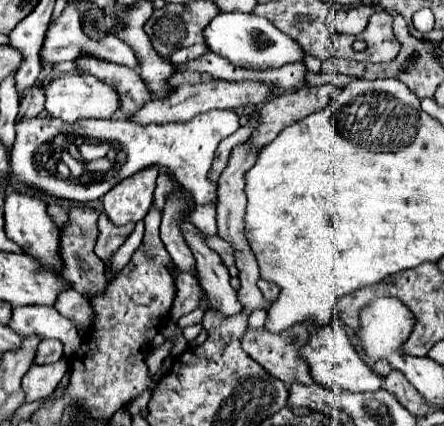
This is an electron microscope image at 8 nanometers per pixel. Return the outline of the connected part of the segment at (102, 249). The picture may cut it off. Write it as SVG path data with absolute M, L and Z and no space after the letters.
M106 214L98 216L98 240L94 246L94 252L98 258L102 258L104 262L114 254L116 248L120 248L124 244L124 240L130 236L130 232L134 230L134 224L126 224L126 226L116 226L108 220Z

